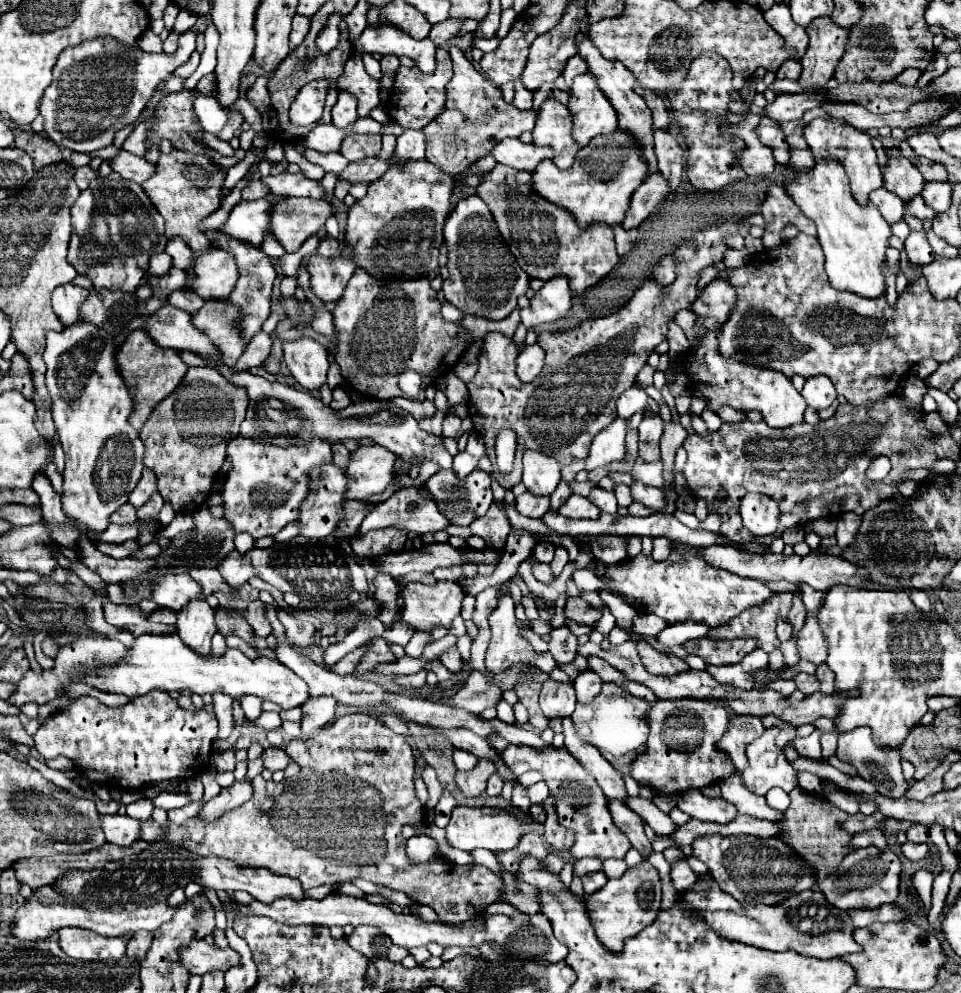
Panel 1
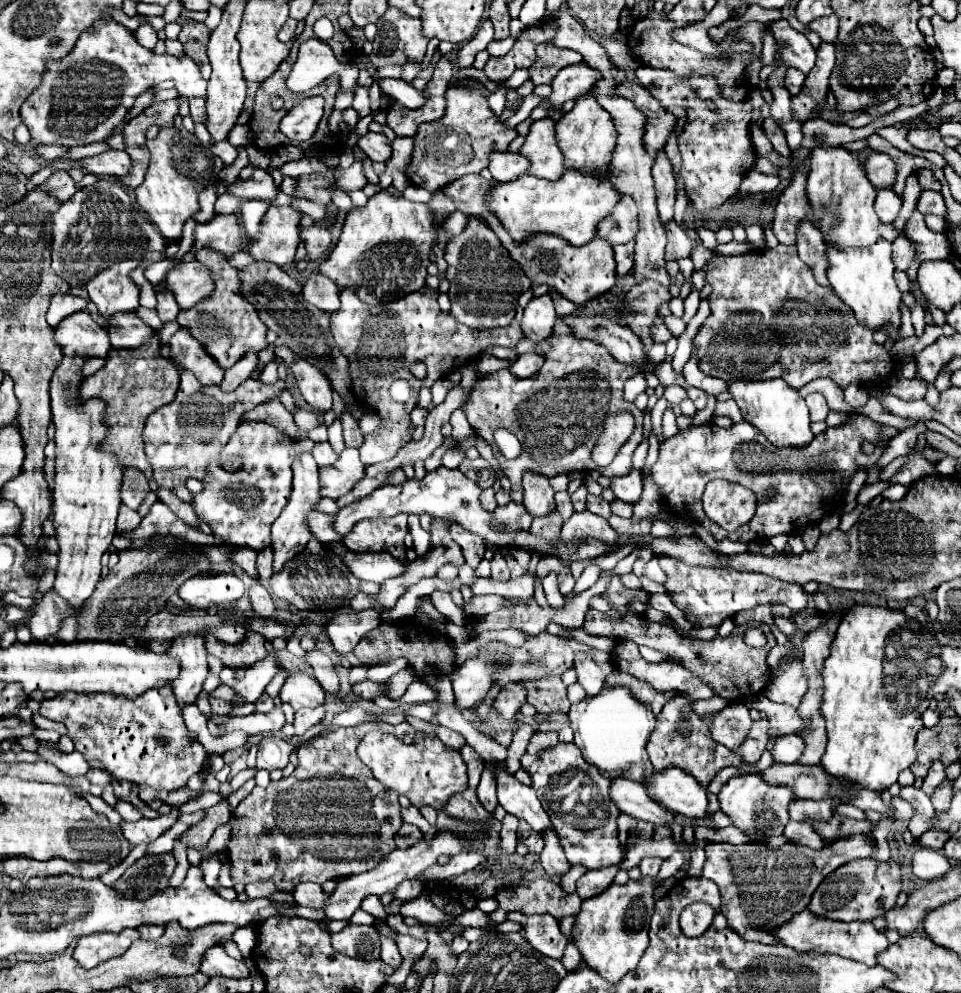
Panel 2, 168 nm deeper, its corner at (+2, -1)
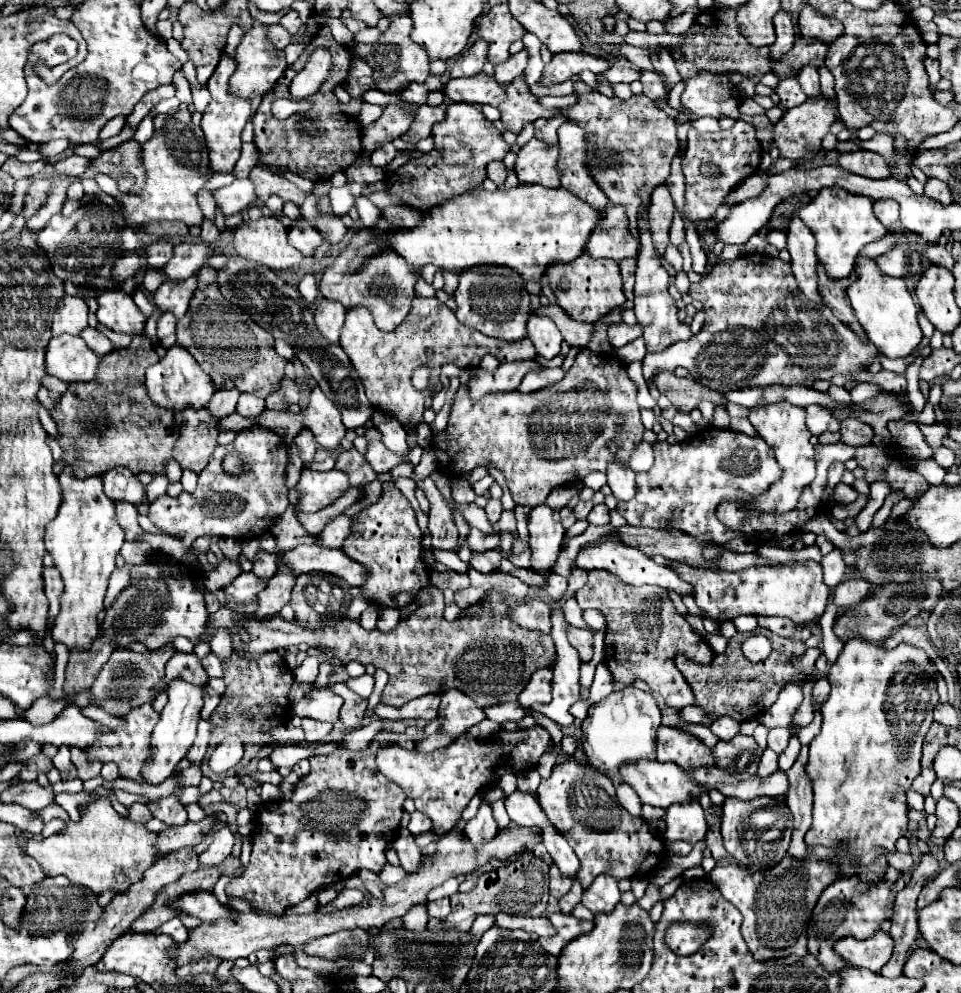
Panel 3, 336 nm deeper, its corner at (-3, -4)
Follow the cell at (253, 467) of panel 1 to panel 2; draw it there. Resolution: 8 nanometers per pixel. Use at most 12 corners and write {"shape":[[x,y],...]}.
{"shape":[[263,422],[239,424],[191,502],[213,536],[269,548],[291,496],[293,444]]}

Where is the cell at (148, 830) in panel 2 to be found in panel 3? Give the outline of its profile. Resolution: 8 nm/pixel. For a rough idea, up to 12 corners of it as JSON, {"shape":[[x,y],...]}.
{"shape":[[212,819],[166,827],[158,833],[158,851],[194,847],[210,833]]}

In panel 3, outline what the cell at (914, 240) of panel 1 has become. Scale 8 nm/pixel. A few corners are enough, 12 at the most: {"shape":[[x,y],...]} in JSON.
{"shape":[[900,245],[876,257],[886,275],[906,277],[908,255]]}

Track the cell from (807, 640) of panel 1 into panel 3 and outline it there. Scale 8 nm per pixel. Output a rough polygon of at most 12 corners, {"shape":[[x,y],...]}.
{"shape":[[786,683],[774,705],[758,715],[772,727],[788,727],[804,701],[798,683]]}

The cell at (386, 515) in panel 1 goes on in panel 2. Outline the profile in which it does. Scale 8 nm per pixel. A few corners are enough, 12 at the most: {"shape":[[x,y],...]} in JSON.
{"shape":[[459,524],[451,526],[453,540],[461,546],[471,568],[477,568],[487,550],[481,536]]}

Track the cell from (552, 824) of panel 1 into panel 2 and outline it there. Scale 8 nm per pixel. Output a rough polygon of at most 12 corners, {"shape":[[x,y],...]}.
{"shape":[[545,834],[539,854],[547,876],[559,880],[569,870],[559,838]]}

